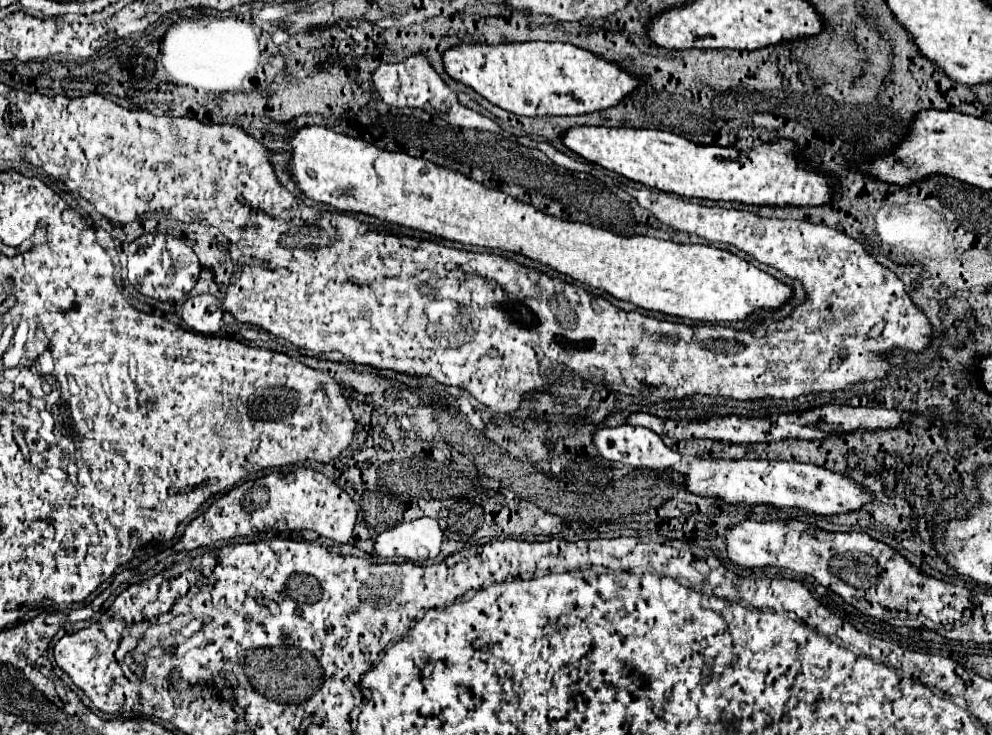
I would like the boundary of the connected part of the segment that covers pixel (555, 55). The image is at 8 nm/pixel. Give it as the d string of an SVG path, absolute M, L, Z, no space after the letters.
M572 43L460 45L444 53L444 67L456 81L472 87L490 103L516 115L588 115L622 103L642 85L638 75Z

